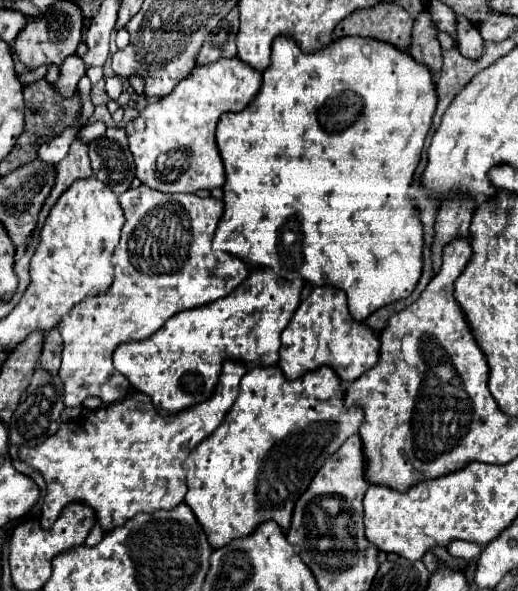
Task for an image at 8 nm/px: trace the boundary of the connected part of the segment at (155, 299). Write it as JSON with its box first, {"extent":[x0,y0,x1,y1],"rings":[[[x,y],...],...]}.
{"extent":[59,185,249,407],"rings":[[[141,185],[137,189],[129,189],[119,197],[119,203],[125,213],[125,225],[121,229],[121,241],[113,255],[115,281],[107,289],[105,295],[95,295],[73,307],[71,313],[59,323],[59,333],[63,337],[63,355],[59,377],[65,383],[65,405],[77,407],[87,397],[99,397],[103,405],[123,401],[131,391],[131,383],[113,367],[111,355],[117,345],[127,341],[141,341],[151,337],[169,317],[207,305],[221,297],[227,297],[243,279],[249,275],[249,267],[243,265],[241,259],[233,259],[231,255],[223,255],[217,265],[217,257],[211,251],[211,239],[219,217],[223,213],[223,201],[207,197],[201,199],[193,193],[159,193]]]}

